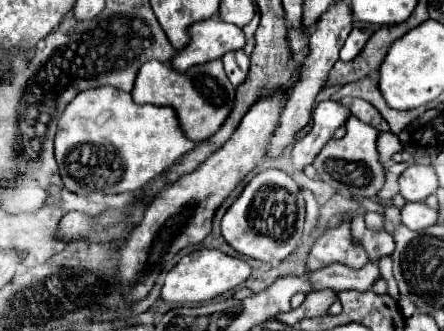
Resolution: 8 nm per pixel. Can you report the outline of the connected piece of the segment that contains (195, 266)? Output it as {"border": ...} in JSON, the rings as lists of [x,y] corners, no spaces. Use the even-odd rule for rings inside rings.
{"border":[[[199,249],[185,255],[165,277],[165,285],[161,289],[161,299],[169,303],[191,303],[205,301],[217,295],[223,295],[237,285],[241,285],[251,275],[251,265],[241,257],[225,255],[219,249]]]}

